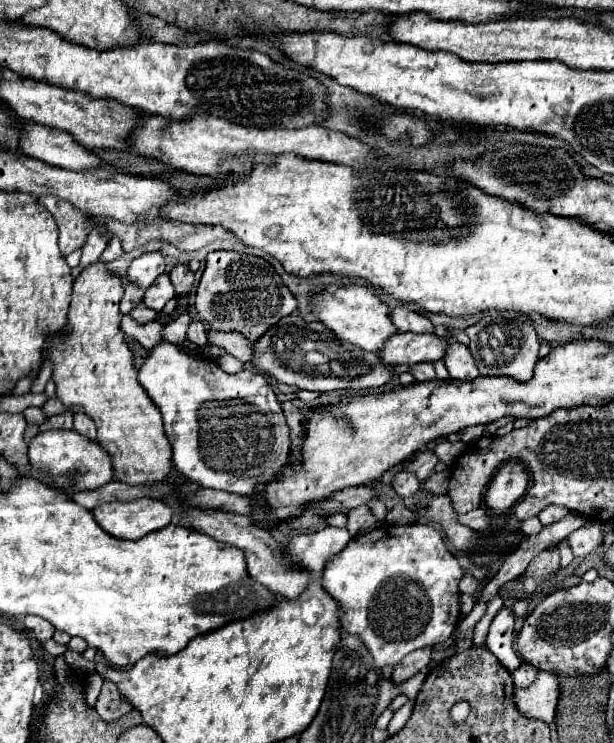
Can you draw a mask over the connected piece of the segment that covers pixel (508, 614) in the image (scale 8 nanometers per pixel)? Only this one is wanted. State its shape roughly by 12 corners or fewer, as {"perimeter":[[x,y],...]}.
{"perimeter":[[502,607],[490,625],[486,647],[508,669],[514,651],[514,615]]}

